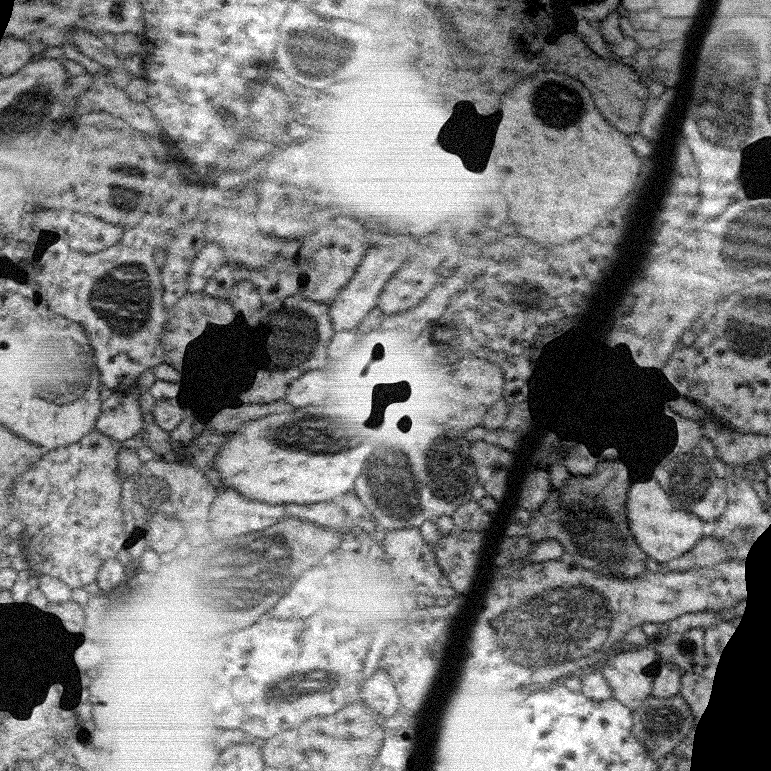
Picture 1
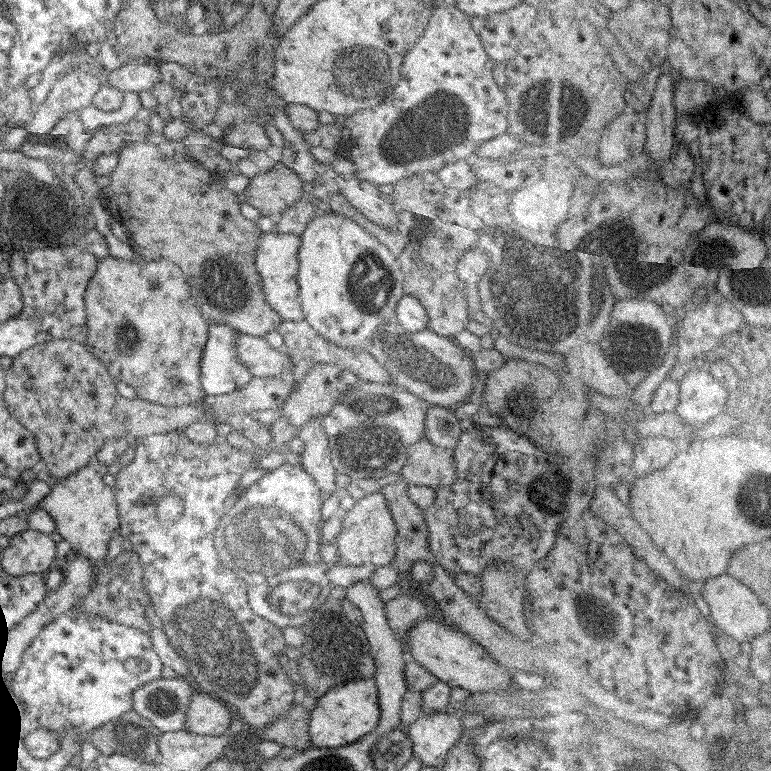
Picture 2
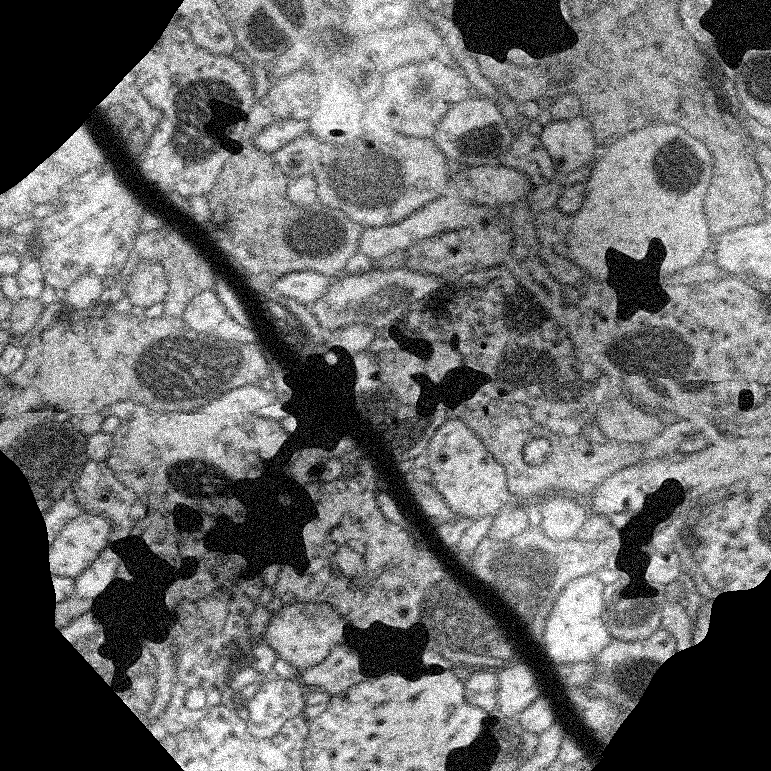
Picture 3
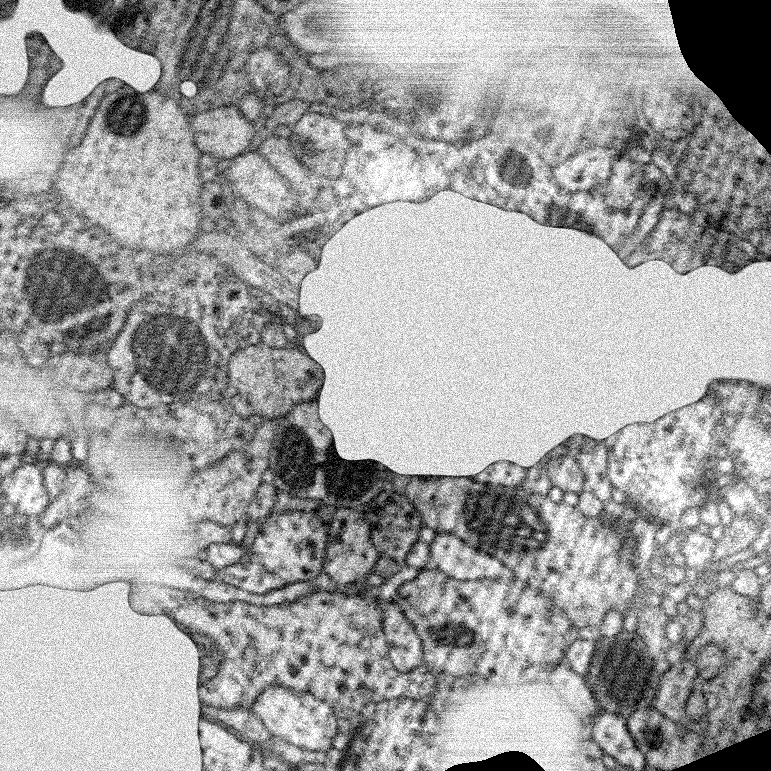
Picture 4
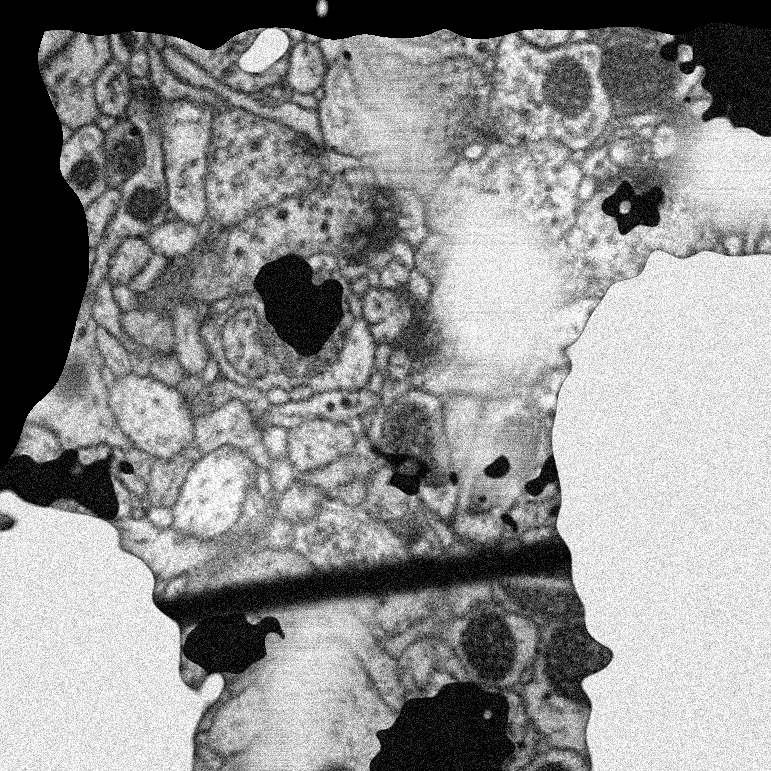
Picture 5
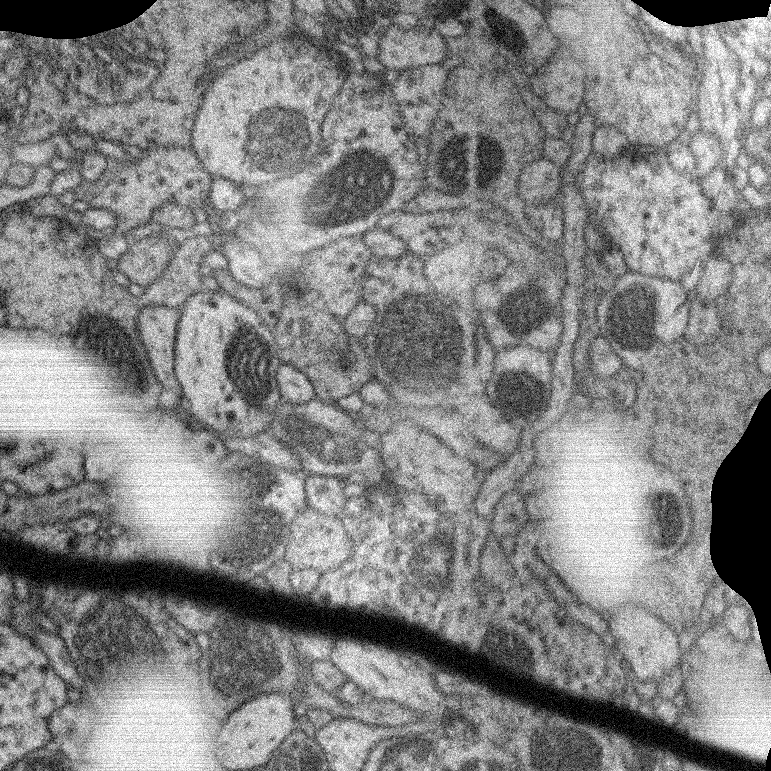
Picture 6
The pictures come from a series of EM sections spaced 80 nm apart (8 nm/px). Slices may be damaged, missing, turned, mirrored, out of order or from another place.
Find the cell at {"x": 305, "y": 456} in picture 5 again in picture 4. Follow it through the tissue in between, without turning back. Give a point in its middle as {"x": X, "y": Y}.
{"x": 221, "y": 493}

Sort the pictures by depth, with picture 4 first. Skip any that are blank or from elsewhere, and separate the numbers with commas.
4, 1, 3, 6, 2, 5

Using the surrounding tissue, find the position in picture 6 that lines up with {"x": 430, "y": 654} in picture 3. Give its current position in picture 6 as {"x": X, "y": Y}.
{"x": 68, "y": 653}

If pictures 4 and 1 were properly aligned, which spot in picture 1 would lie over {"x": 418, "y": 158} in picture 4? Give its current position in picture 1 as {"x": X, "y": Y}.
{"x": 259, "y": 196}

